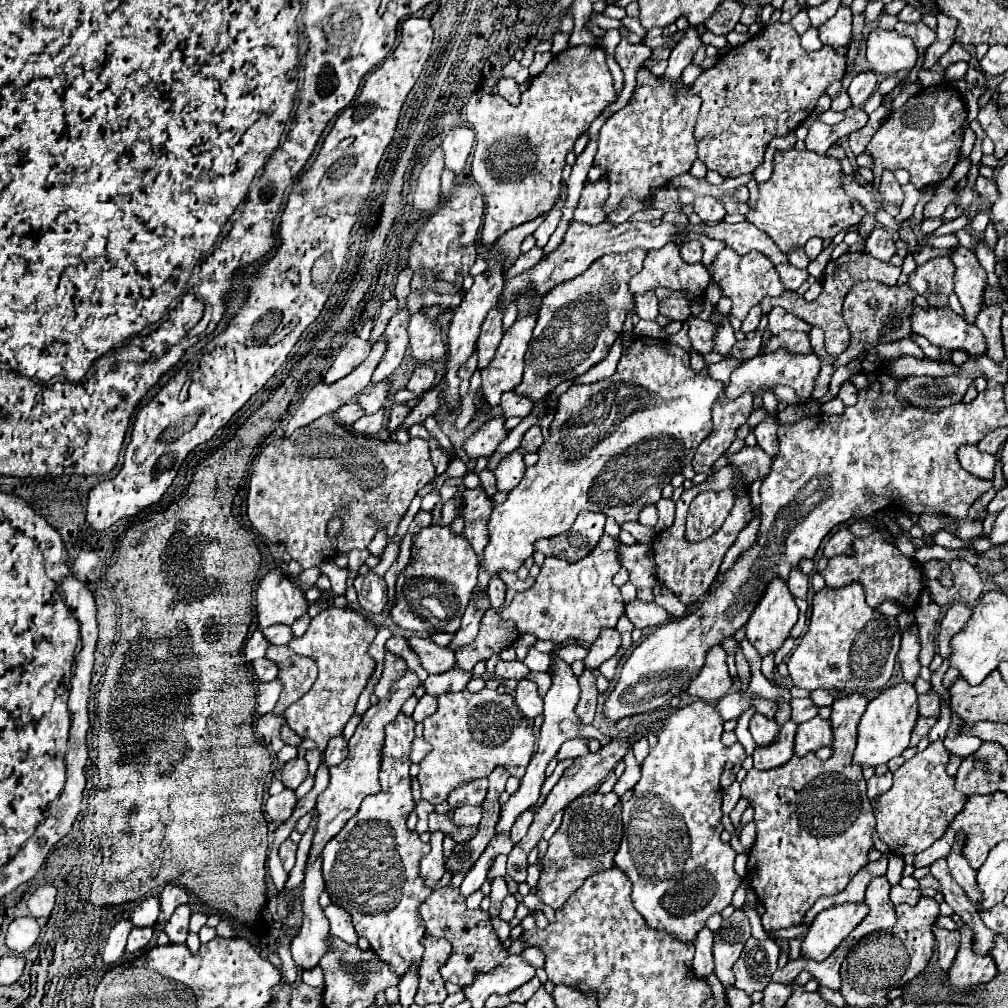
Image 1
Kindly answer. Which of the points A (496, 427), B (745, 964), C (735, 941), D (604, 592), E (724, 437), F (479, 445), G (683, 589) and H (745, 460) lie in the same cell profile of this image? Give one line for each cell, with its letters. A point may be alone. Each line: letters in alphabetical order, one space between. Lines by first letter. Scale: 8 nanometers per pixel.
A F
B
C
D
E
G
H

